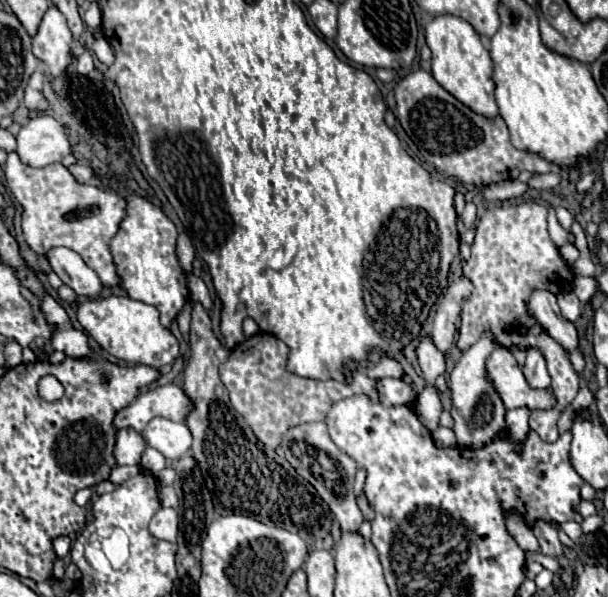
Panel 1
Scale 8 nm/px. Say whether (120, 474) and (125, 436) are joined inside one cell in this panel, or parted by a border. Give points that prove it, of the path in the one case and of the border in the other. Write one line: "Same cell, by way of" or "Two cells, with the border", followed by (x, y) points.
Two cells, with the border (115, 466), (124, 467), (135, 466), (140, 464)

